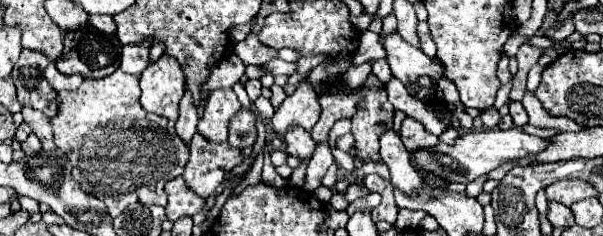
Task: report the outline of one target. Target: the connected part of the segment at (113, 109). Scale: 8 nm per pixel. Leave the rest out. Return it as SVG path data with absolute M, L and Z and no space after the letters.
M116 69L112 75L106 75L102 79L86 79L76 91L62 91L58 93L58 97L58 115L50 119L54 143L64 151L66 161L72 165L70 173L82 185L82 189L96 199L102 199L112 217L118 217L130 203L164 207L168 203L164 185L170 179L182 175L190 151L182 143L182 139L178 139L172 121L162 119L154 113L148 117L148 113L140 107L138 77L126 75L124 71Z

